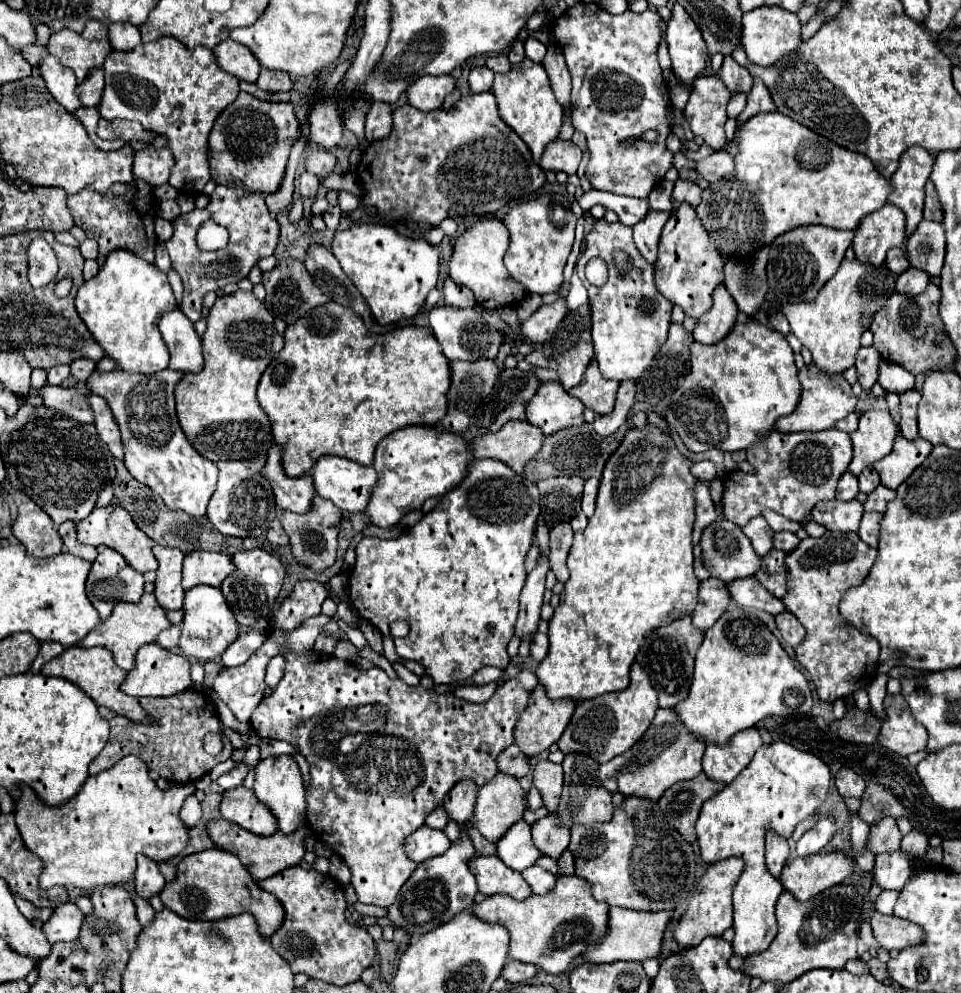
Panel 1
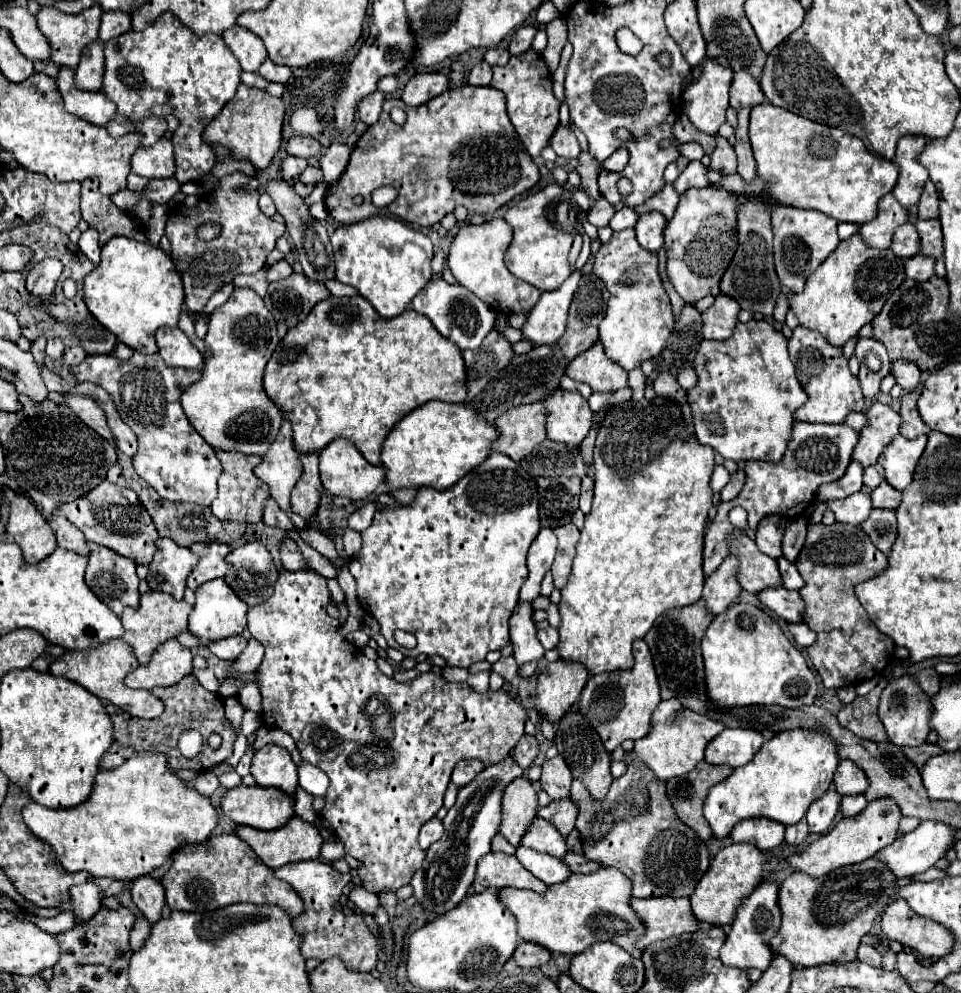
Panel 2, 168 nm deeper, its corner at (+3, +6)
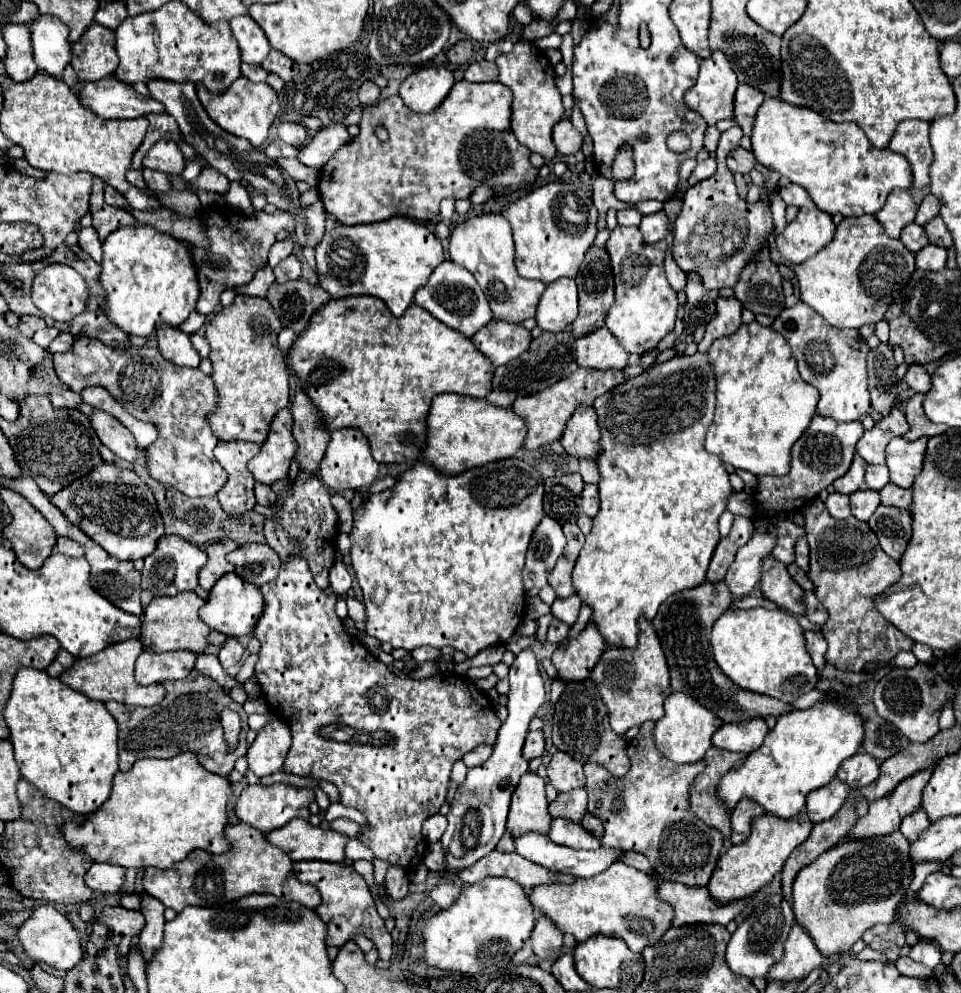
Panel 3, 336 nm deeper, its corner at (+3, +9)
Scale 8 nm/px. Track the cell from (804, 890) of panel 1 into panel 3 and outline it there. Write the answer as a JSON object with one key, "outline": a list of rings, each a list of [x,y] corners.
{"outline":[[[935,767],[917,771],[917,775],[903,779],[889,795],[871,803],[869,813],[857,819],[857,825],[853,827],[849,839],[865,839],[865,837],[889,835],[893,831],[899,831],[903,817],[919,809],[921,791],[927,785],[933,769]]]}

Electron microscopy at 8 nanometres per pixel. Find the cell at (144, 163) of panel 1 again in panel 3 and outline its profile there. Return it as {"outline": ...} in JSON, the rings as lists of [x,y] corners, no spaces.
{"outline":[[[165,139],[157,141],[149,149],[143,163],[145,163],[145,167],[167,173],[167,175],[181,175],[181,171],[185,169],[185,157],[183,157],[179,145],[175,141],[165,141]]]}

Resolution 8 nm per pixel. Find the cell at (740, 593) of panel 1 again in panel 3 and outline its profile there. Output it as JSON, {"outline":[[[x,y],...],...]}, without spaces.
{"outline":[[[807,591],[805,597],[803,597],[803,601],[805,601],[805,605],[807,605],[807,619],[813,621],[813,623],[819,623],[819,625],[825,625],[829,615],[827,615],[825,607],[819,603],[819,599],[815,597],[815,593]]]}

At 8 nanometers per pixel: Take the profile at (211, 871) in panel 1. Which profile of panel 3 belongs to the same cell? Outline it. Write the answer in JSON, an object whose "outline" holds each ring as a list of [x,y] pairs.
{"outline":[[[245,823],[229,825],[225,829],[227,839],[231,841],[231,849],[227,853],[215,855],[203,849],[195,849],[187,855],[187,859],[173,863],[169,869],[145,869],[143,875],[143,889],[145,893],[157,897],[165,907],[175,909],[177,913],[189,905],[197,907],[217,907],[235,899],[241,899],[251,893],[269,893],[281,897],[285,901],[297,901],[305,907],[315,909],[321,903],[319,891],[309,885],[301,883],[293,875],[293,861],[287,853],[265,839],[265,833],[249,827]]]}

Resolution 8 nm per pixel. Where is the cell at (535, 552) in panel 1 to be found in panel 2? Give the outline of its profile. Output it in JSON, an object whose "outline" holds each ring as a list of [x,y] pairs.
{"outline":[[[541,528],[537,538],[533,540],[529,554],[527,554],[527,568],[529,576],[521,588],[521,600],[533,600],[539,596],[539,586],[545,572],[551,568],[553,558],[557,552],[557,538],[551,528]]]}

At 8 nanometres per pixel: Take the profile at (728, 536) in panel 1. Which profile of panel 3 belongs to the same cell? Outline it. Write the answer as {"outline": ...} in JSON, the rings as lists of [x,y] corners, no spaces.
{"outline":[[[767,557],[763,561],[763,567],[765,567],[761,579],[763,595],[789,613],[805,615],[805,605],[801,603],[803,589],[791,579],[787,567],[773,557]]]}

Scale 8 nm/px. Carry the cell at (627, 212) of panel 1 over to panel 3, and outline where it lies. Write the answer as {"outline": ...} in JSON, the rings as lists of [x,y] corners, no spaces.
{"outline":[[[625,209],[625,211],[617,211],[617,221],[619,221],[619,225],[625,225],[625,227],[629,227],[629,225],[639,225],[641,223],[641,213],[637,211],[637,209]]]}

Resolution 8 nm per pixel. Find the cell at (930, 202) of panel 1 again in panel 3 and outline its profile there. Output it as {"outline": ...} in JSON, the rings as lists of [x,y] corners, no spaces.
{"outline":[[[925,195],[925,199],[923,199],[923,203],[919,205],[919,211],[917,211],[917,217],[915,217],[915,221],[919,223],[919,225],[925,225],[927,221],[931,221],[935,215],[939,215],[939,207],[941,207],[941,203],[939,203],[939,199],[935,197],[935,195]]]}

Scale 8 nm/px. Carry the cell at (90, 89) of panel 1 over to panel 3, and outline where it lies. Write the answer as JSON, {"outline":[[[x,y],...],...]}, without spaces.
{"outline":[[[91,23],[89,31],[73,43],[71,67],[81,81],[97,81],[115,73],[117,53],[113,51],[113,43],[115,31],[109,31],[99,23]]]}

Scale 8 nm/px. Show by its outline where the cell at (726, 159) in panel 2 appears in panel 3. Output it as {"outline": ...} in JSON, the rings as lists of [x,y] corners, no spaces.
{"outline":[[[737,147],[735,151],[729,153],[727,157],[727,167],[733,171],[733,173],[741,173],[741,175],[747,175],[751,173],[753,169],[759,169],[759,163],[755,159],[755,155],[743,147]]]}

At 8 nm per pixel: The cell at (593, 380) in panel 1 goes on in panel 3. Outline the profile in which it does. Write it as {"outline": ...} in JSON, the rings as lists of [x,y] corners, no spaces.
{"outline":[[[603,325],[597,331],[575,341],[577,365],[593,369],[625,369],[629,353],[617,343],[613,333]]]}

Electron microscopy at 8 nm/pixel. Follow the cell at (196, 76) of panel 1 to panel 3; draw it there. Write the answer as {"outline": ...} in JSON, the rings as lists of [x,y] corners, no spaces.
{"outline":[[[169,1],[161,9],[127,17],[117,33],[117,55],[121,59],[115,75],[123,83],[147,81],[149,77],[161,77],[171,81],[203,83],[209,91],[225,91],[239,75],[241,51],[231,33],[229,21],[217,21],[205,25],[185,3]]]}

